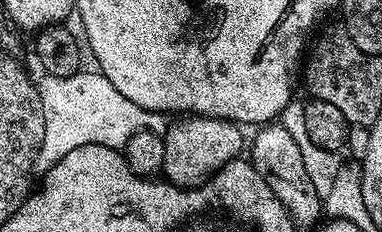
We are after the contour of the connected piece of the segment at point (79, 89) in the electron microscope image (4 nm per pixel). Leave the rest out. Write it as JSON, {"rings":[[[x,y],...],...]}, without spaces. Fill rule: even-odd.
{"rings":[[[82,68],[66,78],[44,72],[36,75],[39,100],[43,104],[43,144],[33,159],[33,169],[38,175],[44,176],[55,163],[63,160],[63,156],[67,156],[67,152],[83,148],[83,144],[103,144],[112,150],[121,150],[135,132],[146,130],[164,135],[171,125],[166,115],[131,104],[131,100],[127,100],[111,80],[90,70]]]}

